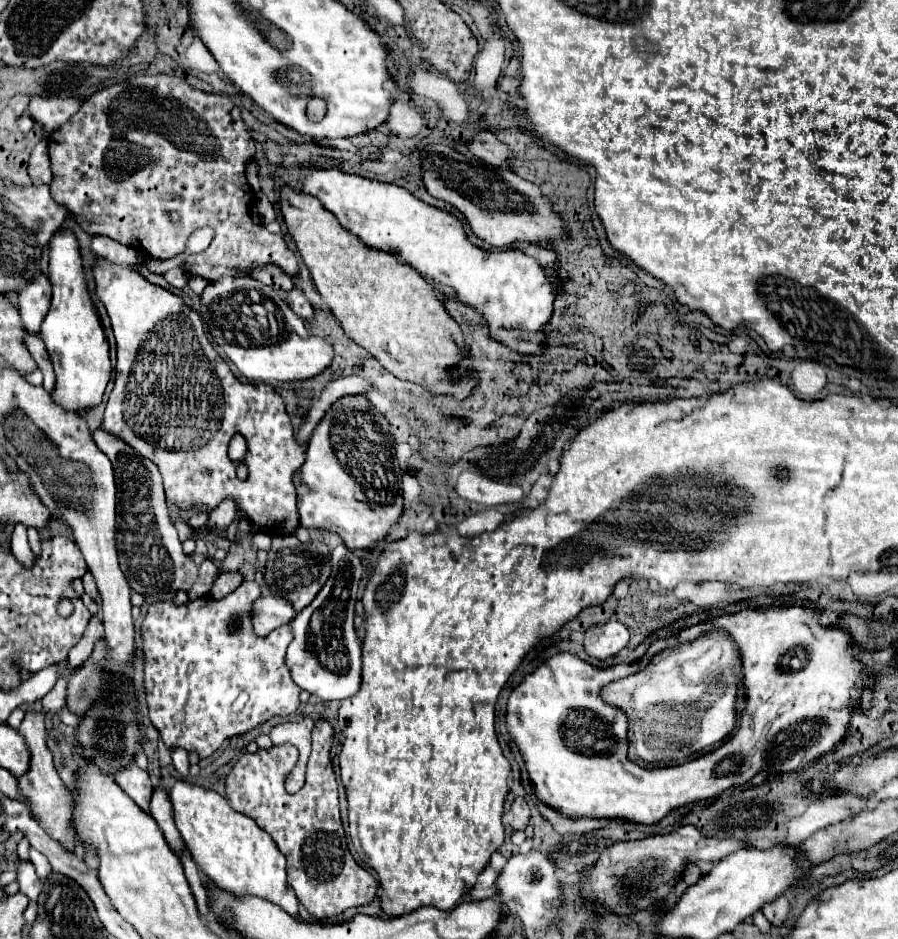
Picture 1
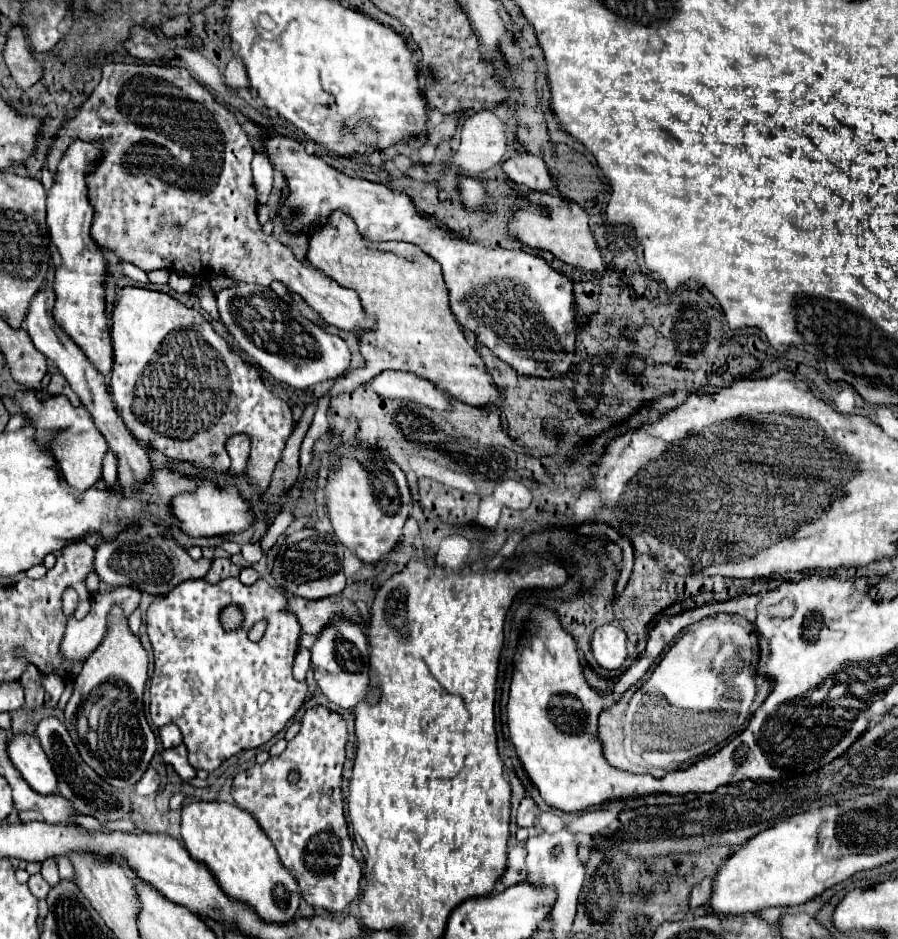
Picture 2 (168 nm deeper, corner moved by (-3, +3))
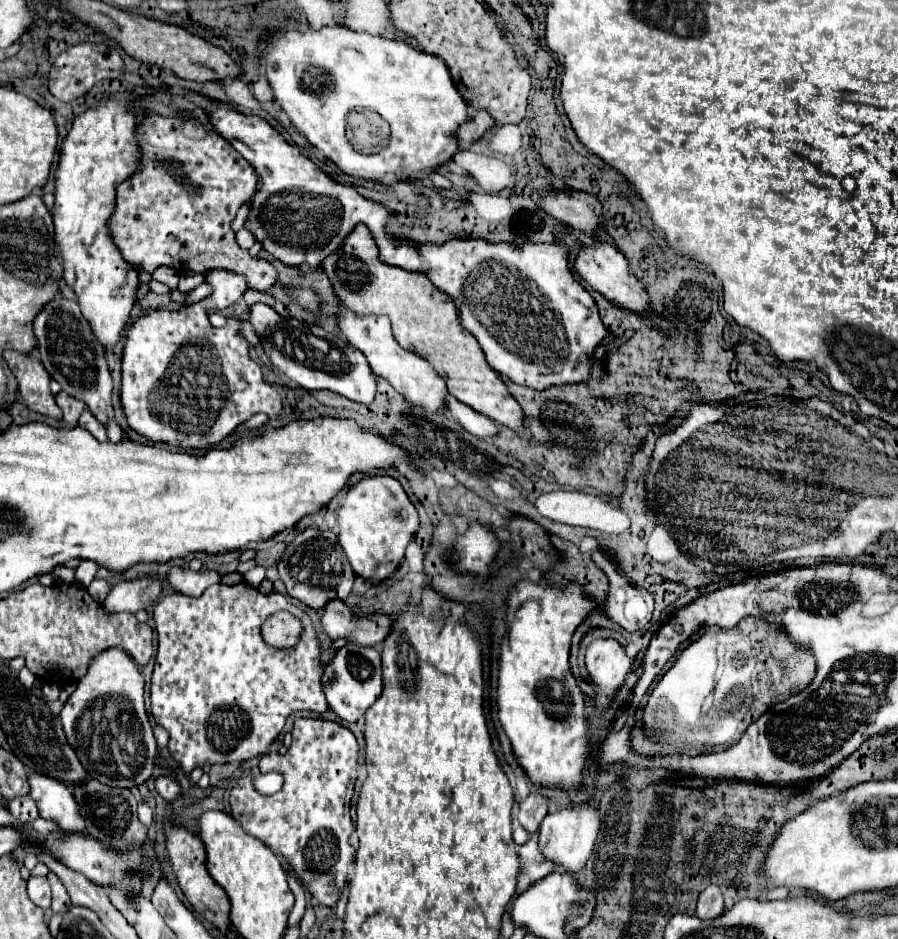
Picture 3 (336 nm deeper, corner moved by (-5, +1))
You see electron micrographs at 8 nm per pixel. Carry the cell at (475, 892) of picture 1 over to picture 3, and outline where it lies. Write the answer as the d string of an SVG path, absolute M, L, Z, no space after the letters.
M538 832L532 834L528 838L528 842L518 848L518 854L522 860L522 870L532 882L542 880L544 876L548 876L554 870L554 864L550 860L544 860L544 856L538 848Z

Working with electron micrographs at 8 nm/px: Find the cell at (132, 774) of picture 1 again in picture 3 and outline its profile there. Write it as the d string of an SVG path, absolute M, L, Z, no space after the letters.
M160 776L160 778L156 778L154 786L156 786L156 792L158 792L166 802L170 802L170 804L176 802L176 800L182 796L180 784L178 784L174 778L170 778L170 776Z

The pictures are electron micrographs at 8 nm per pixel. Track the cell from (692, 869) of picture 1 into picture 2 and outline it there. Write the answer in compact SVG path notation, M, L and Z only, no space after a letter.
M704 878L698 886L694 886L690 892L690 908L706 906L708 896L710 896L710 888L712 888L712 878Z

